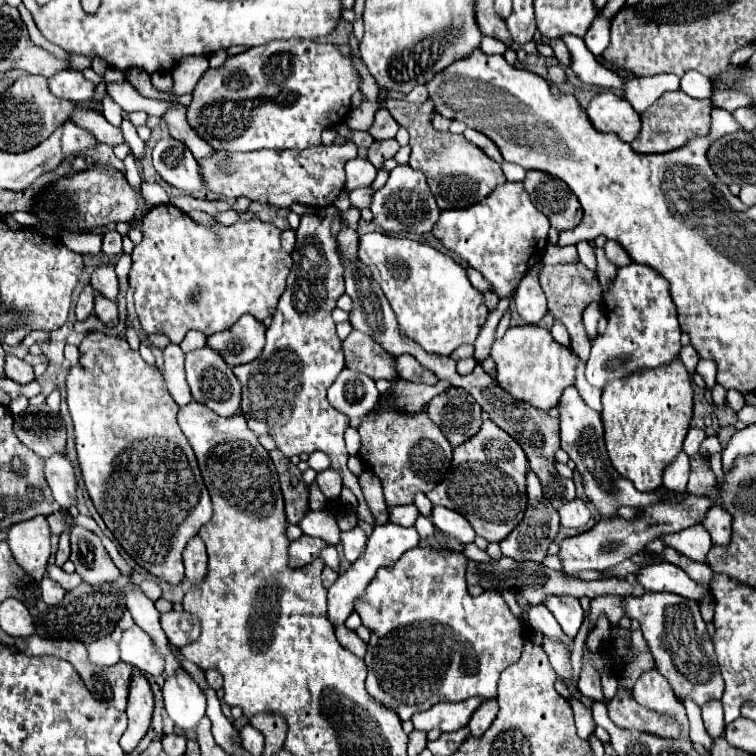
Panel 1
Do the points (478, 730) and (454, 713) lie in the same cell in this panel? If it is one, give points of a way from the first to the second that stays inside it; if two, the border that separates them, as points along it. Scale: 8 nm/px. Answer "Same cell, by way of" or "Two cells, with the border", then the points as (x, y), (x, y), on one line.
Two cells, with the border (468, 726), (469, 722), (471, 721), (471, 716), (473, 716), (475, 710), (479, 709), (479, 706), (483, 705), (485, 699)

